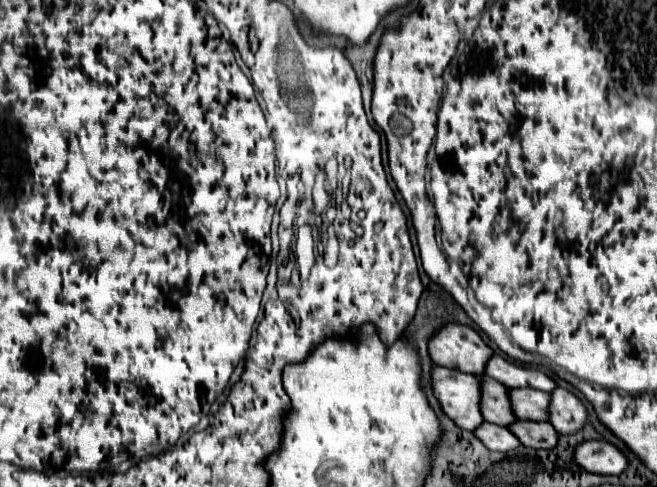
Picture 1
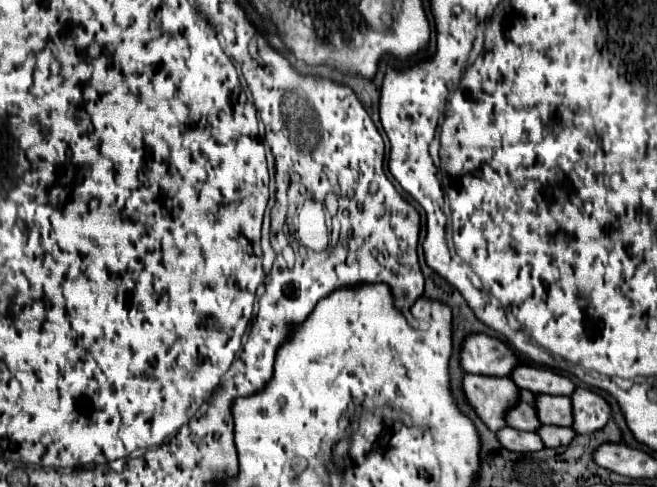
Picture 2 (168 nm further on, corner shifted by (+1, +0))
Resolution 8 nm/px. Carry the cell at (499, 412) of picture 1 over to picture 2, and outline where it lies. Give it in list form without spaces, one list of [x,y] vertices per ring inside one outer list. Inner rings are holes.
[[[526,389],[520,391],[520,403],[506,413],[506,421],[510,427],[520,431],[536,431],[542,425],[536,415],[536,395]]]

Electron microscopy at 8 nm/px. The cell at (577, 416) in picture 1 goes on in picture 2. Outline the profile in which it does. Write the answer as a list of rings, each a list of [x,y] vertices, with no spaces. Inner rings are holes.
[[[578,387],[572,395],[574,405],[574,431],[576,433],[594,433],[602,429],[612,413],[612,407],[608,401],[598,395],[596,391],[590,391],[586,387]]]

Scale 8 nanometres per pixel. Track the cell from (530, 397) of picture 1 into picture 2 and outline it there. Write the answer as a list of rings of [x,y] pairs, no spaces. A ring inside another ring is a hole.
[[[540,395],[536,399],[538,399],[538,403],[536,403],[538,419],[544,425],[570,427],[574,423],[570,397],[564,397],[564,395]]]

